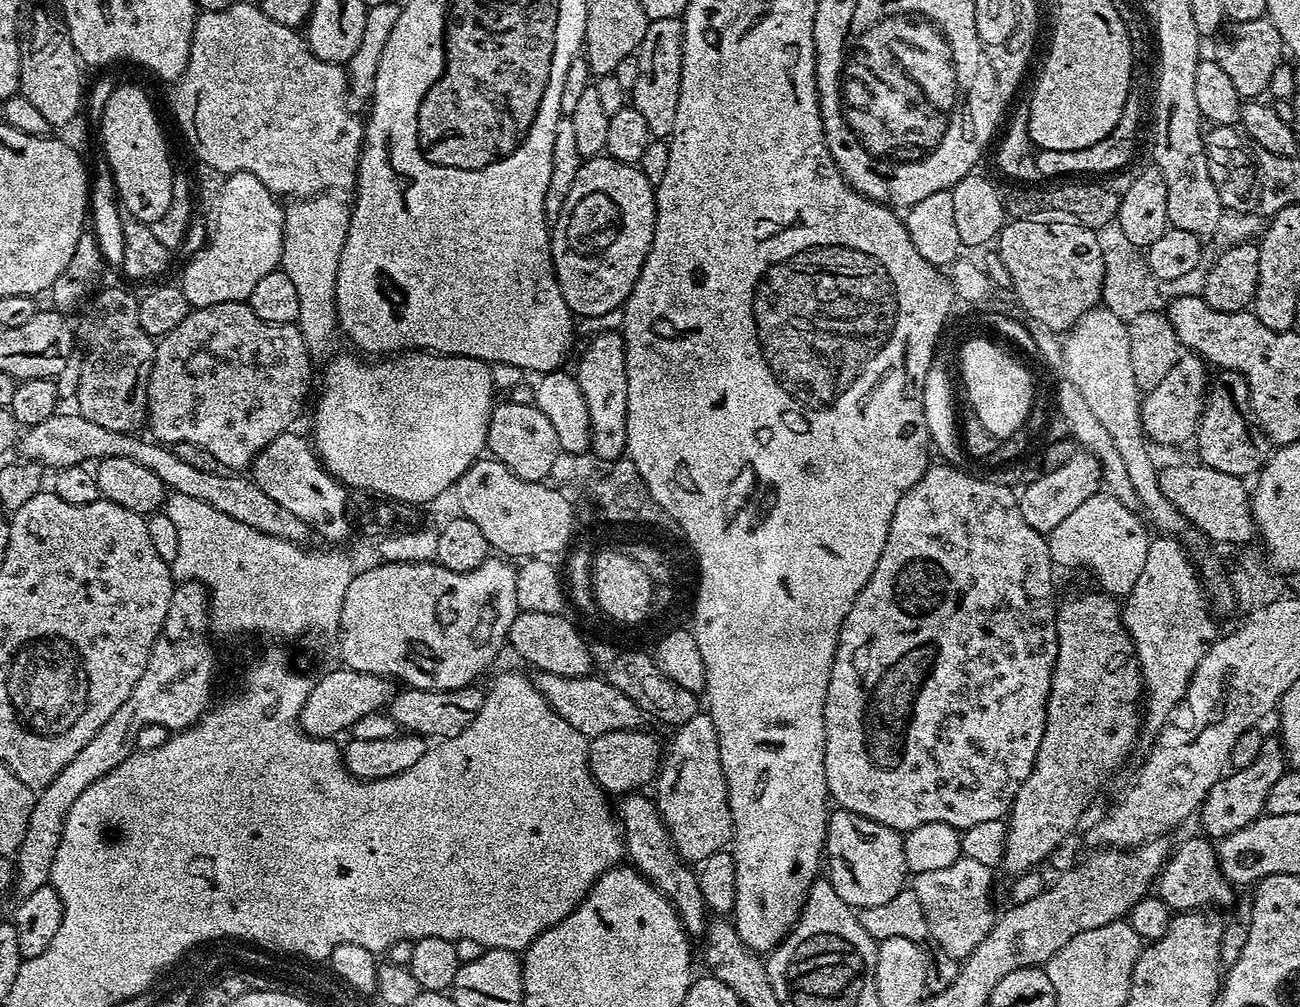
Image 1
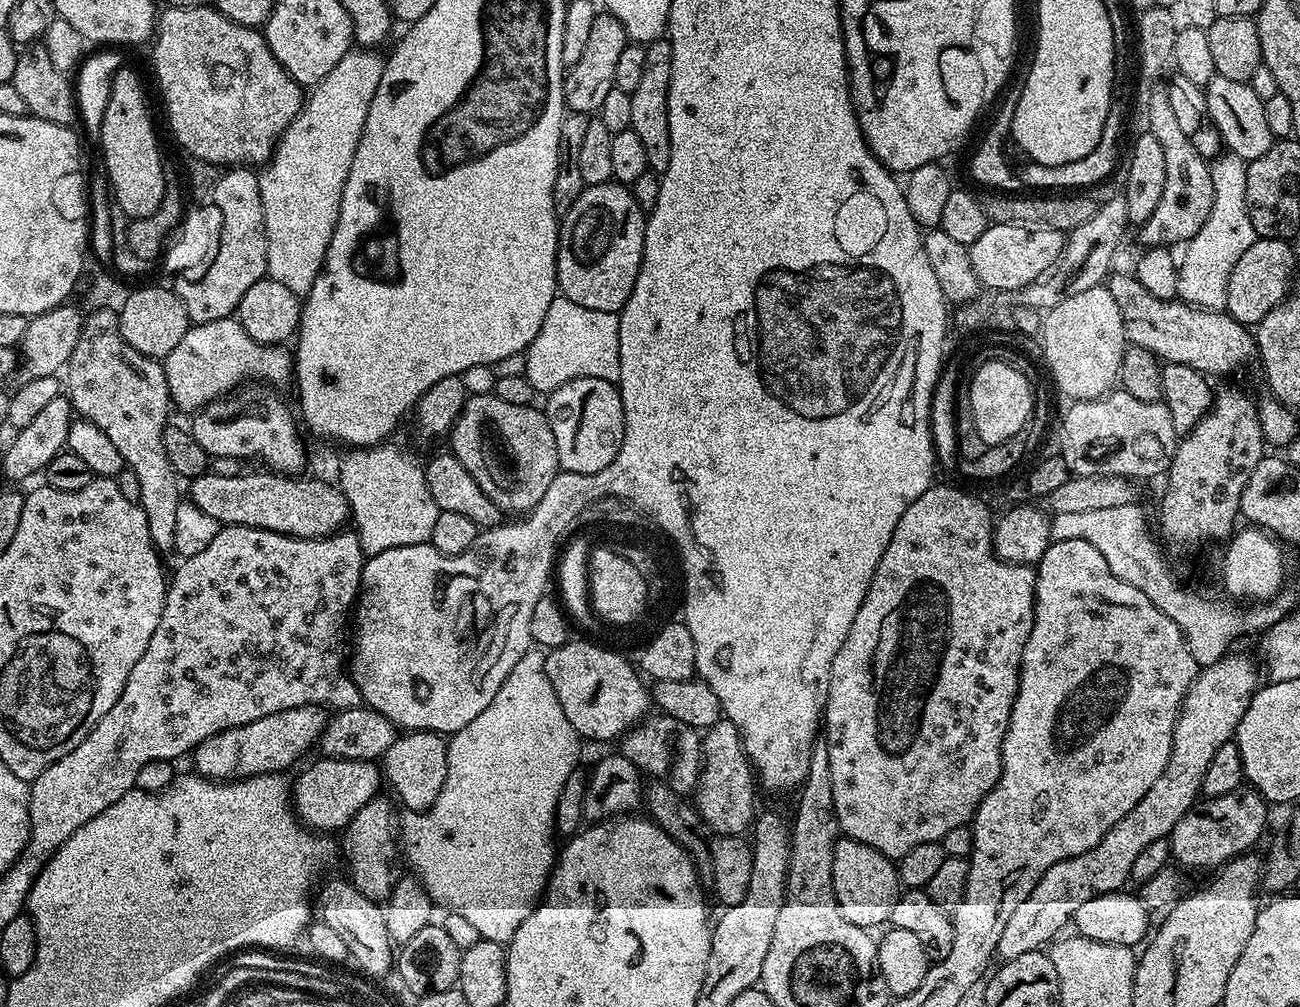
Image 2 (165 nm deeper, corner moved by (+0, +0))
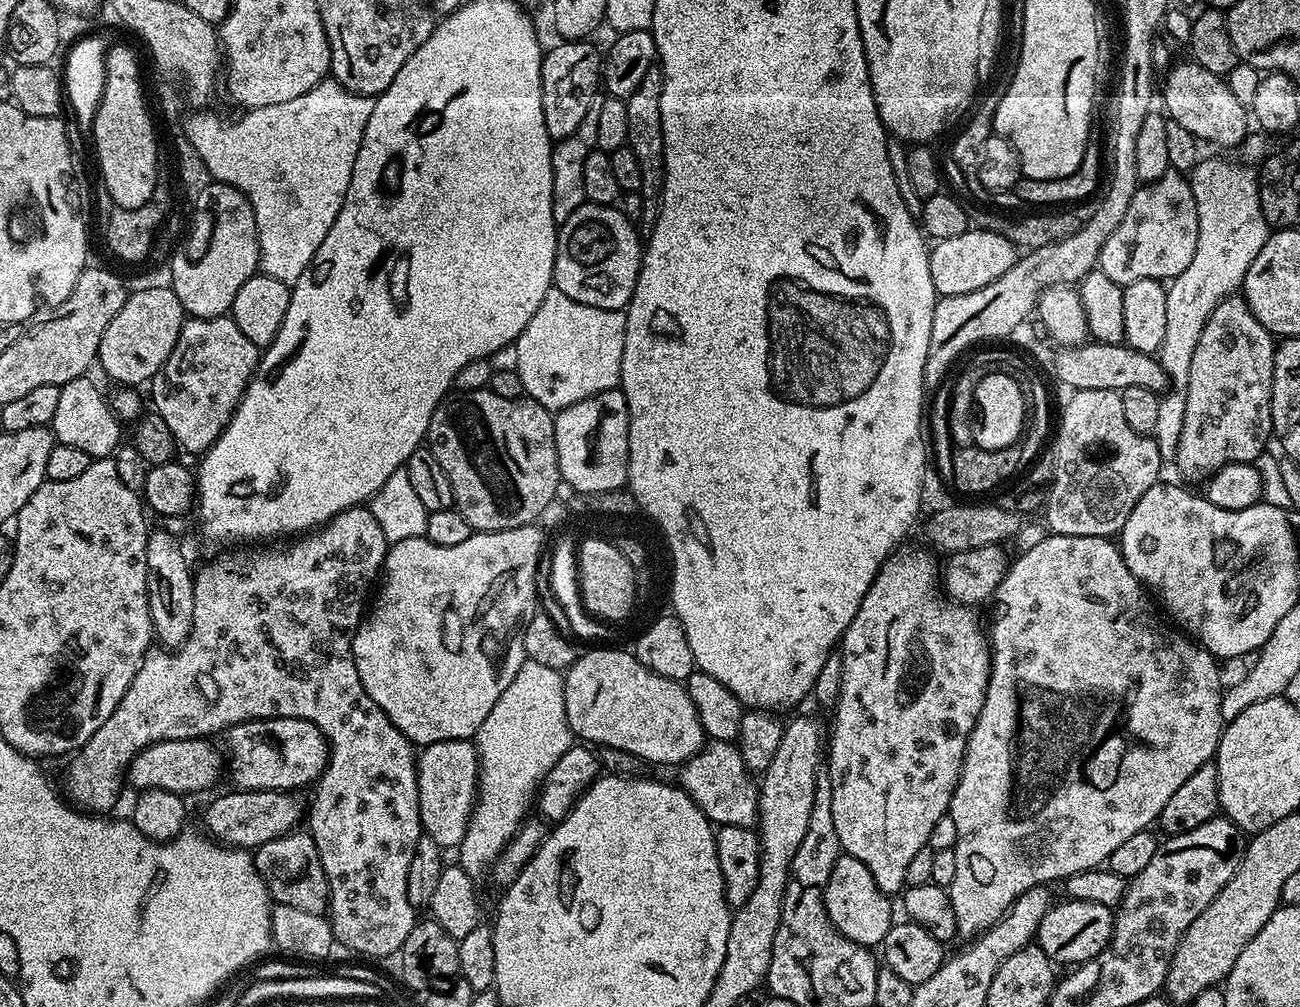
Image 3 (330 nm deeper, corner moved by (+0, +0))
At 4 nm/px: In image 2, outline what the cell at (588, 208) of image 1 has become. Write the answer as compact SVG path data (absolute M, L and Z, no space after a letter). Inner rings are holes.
M615 182L589 184L585 187L582 194L578 194L574 206L570 206L570 210L563 213L562 219L559 221L560 241L558 242L558 250L556 251L556 282L559 291L566 298L570 298L570 302L578 302L578 306L586 306L589 310L606 310L607 312L619 313L620 309L624 307L624 304L630 298L630 290L634 290L634 282L638 278L638 270L642 266L644 226L646 223L645 209L640 209L639 202L632 197L632 191L633 189L631 187Z

